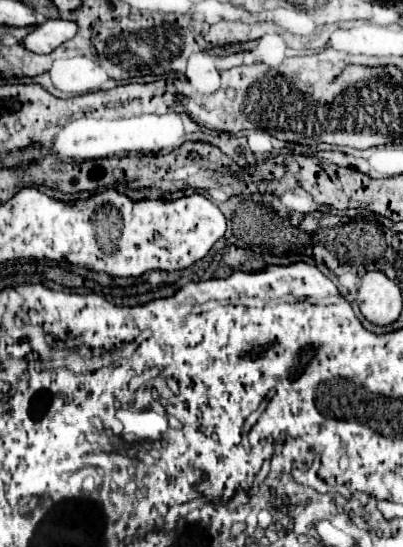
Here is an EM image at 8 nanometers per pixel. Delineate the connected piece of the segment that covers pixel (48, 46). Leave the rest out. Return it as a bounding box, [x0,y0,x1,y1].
[21,19,77,53]

